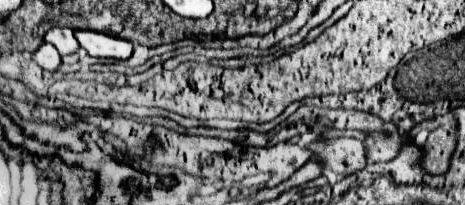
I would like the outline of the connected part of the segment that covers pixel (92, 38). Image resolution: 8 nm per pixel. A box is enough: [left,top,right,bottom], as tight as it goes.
[76,30,132,60]

